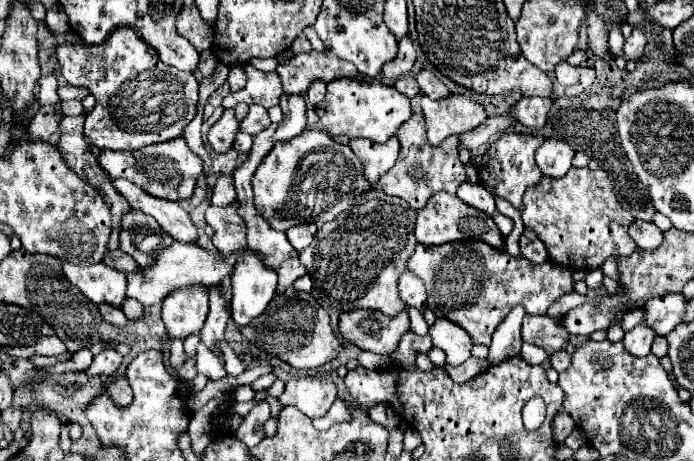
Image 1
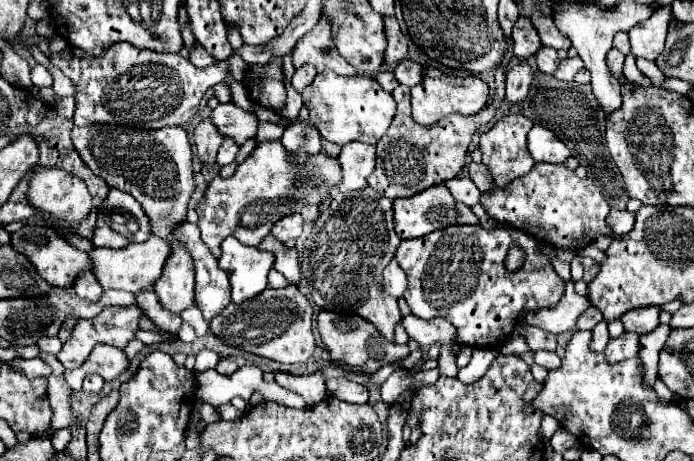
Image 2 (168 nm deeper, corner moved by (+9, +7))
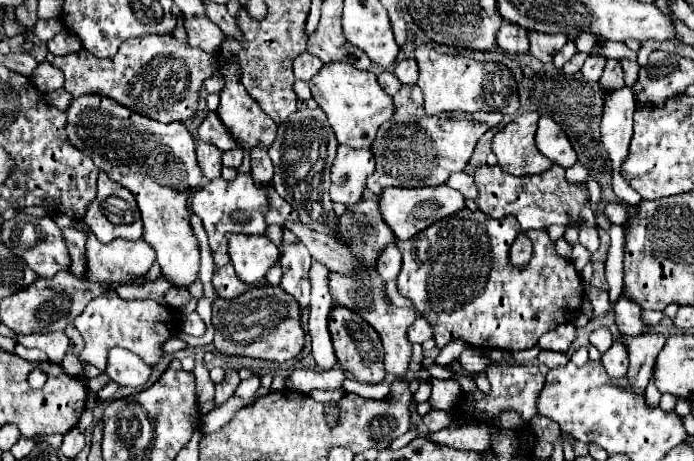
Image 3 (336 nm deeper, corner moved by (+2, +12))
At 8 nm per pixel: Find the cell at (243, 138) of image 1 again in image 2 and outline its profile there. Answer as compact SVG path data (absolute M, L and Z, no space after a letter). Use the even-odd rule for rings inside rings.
M225 139L225 141L223 141L223 145L221 145L221 149L219 149L217 163L219 163L221 167L223 167L223 165L227 165L227 163L233 163L233 161L235 161L237 151L239 151L239 147L235 145L235 141L233 141L233 139Z

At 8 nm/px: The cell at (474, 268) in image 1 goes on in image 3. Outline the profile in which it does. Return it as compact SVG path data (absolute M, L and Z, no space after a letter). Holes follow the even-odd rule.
M462 210L448 216L426 230L418 232L410 240L398 240L396 246L402 252L402 270L398 274L398 292L414 302L414 308L428 318L434 328L436 346L446 346L450 340L462 340L478 348L500 348L500 350L524 350L538 342L538 338L556 328L558 324L570 322L580 314L582 306L582 278L574 270L570 260L556 256L554 242L546 230L528 230L528 238L534 244L532 260L526 268L518 270L508 262L508 248L520 232L516 218L506 216L504 220L492 220L484 212Z

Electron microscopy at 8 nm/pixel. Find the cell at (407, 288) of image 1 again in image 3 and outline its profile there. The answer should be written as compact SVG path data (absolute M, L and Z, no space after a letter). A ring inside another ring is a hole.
M390 244L390 246L380 254L378 272L380 272L380 276L382 276L384 282L390 282L390 280L396 280L396 276L400 274L400 268L402 268L400 250L396 248L396 244Z

